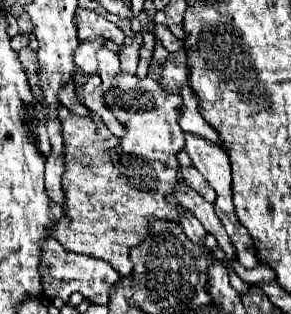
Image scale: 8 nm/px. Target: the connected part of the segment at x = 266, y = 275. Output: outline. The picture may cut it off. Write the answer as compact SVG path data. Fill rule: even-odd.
M235 263L233 267L237 269L239 277L245 279L247 283L259 285L259 283L265 283L265 281L275 281L275 271L269 265L261 265L261 267L255 267L255 269L245 269L241 263Z

